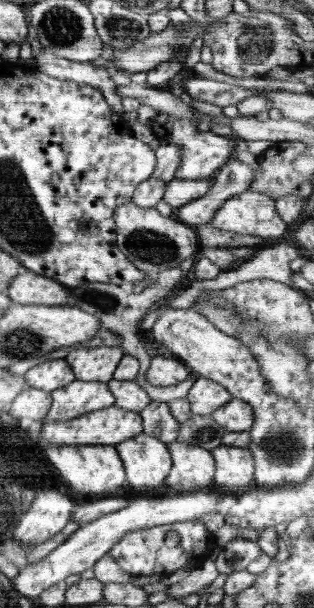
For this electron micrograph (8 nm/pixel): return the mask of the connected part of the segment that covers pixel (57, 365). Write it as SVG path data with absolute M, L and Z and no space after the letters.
M64 359L41 362L38 366L33 366L24 377L28 388L45 392L63 388L76 379Z

